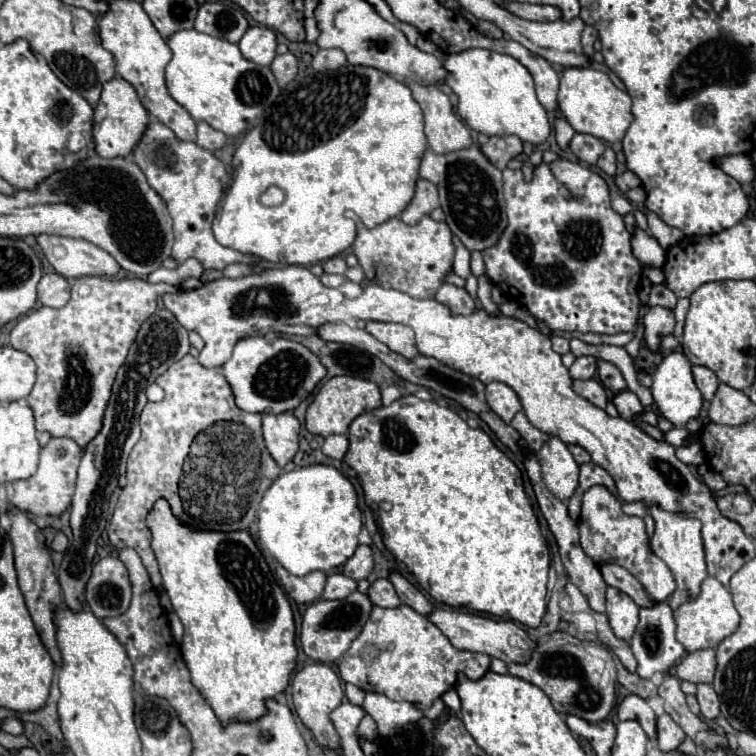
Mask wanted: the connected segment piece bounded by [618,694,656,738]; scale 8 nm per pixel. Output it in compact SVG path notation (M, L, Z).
M630 694L622 700L620 708L618 708L618 718L620 720L636 720L640 722L640 726L644 728L644 732L650 738L656 738L656 714L652 712L652 708L646 704L644 698Z

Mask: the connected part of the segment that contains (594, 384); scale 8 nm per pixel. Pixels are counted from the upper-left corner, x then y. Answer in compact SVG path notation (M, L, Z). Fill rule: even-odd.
M574 380L572 382L572 388L574 388L574 392L578 394L578 396L582 396L582 398L586 398L588 402L592 402L594 406L598 406L598 408L606 408L606 404L608 404L608 398L606 398L606 392L604 392L604 388L602 388L602 384L598 382L598 380Z

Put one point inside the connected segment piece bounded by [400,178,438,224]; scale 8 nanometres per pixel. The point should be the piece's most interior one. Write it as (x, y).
(425, 200)

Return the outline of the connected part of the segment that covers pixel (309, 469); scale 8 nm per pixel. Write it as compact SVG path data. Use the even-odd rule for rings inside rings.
M326 464L302 466L298 470L280 474L258 504L256 518L246 530L254 537L260 552L281 585L282 582L276 574L278 566L284 566L294 576L306 576L314 570L328 572L332 568L342 566L354 554L362 528L362 514L358 508L354 486L334 466Z

